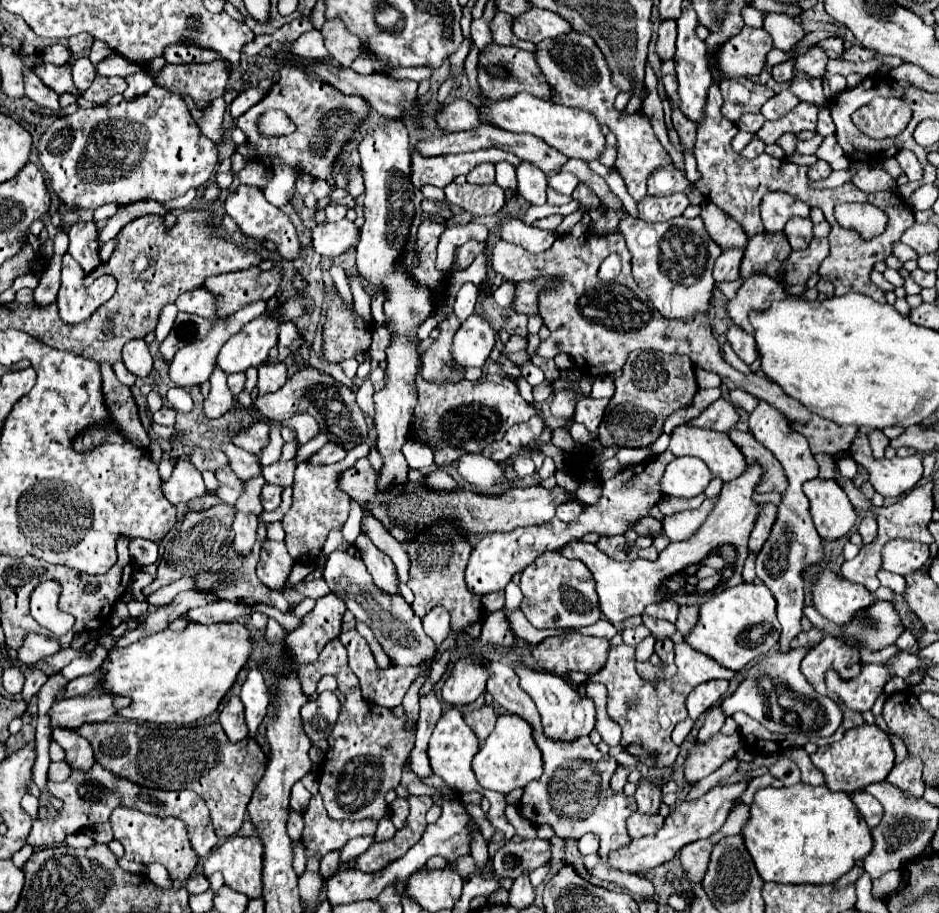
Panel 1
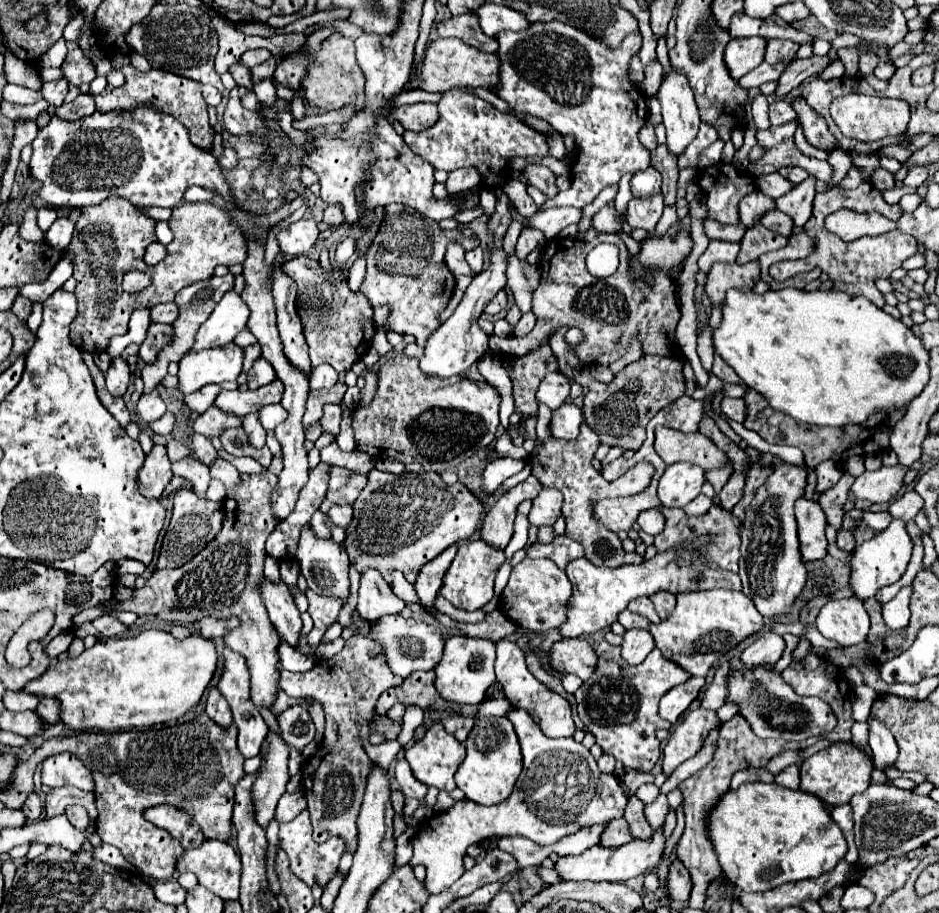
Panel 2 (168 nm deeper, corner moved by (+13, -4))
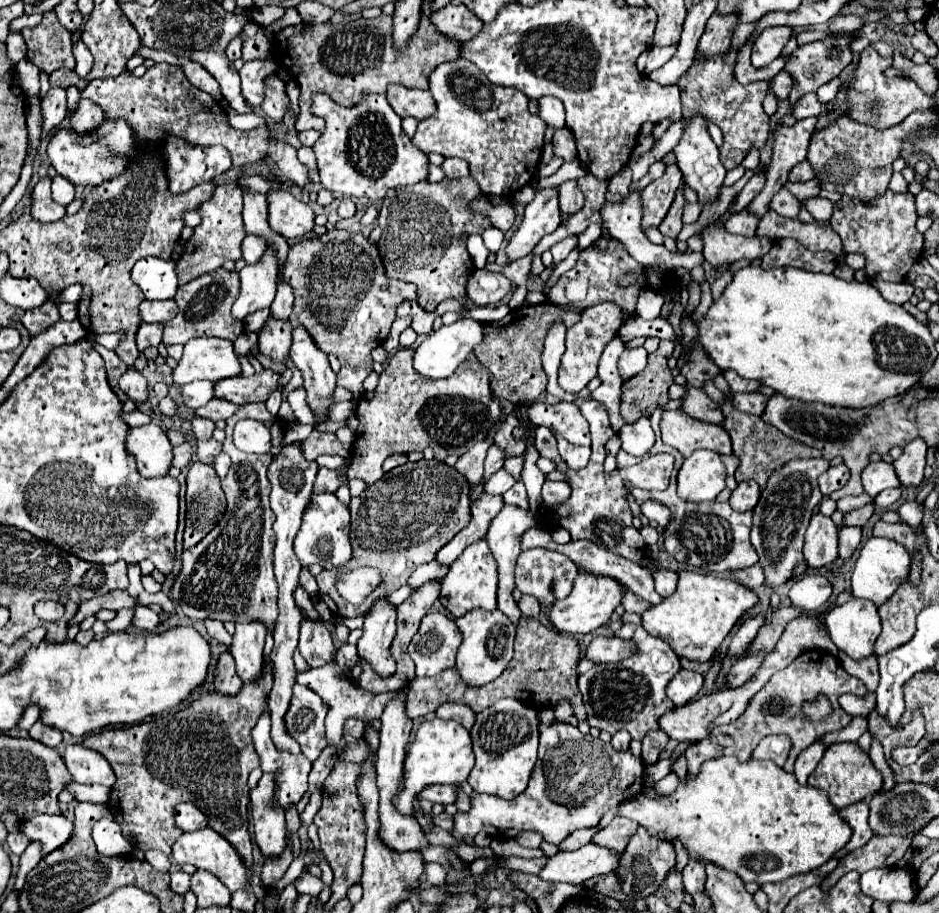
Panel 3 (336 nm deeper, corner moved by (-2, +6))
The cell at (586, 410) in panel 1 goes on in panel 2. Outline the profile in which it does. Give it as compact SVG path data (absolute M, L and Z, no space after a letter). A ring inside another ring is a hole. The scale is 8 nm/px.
M564 403L560 409L554 411L552 415L552 437L556 439L576 439L580 431L580 421L584 421L582 407L576 403Z

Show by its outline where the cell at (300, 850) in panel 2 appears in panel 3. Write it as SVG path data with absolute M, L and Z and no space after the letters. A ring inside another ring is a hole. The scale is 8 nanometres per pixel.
M303 873L299 879L297 879L297 891L299 893L307 893L311 897L317 897L319 891L323 889L323 881L313 877L311 873Z

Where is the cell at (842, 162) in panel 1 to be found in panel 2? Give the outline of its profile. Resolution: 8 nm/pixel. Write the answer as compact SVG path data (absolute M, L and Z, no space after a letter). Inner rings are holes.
M810 175L806 181L796 185L790 193L776 199L776 207L780 211L784 211L786 215L790 215L796 227L804 227L804 223L812 215L812 199L816 193L814 183L816 183L816 179Z

